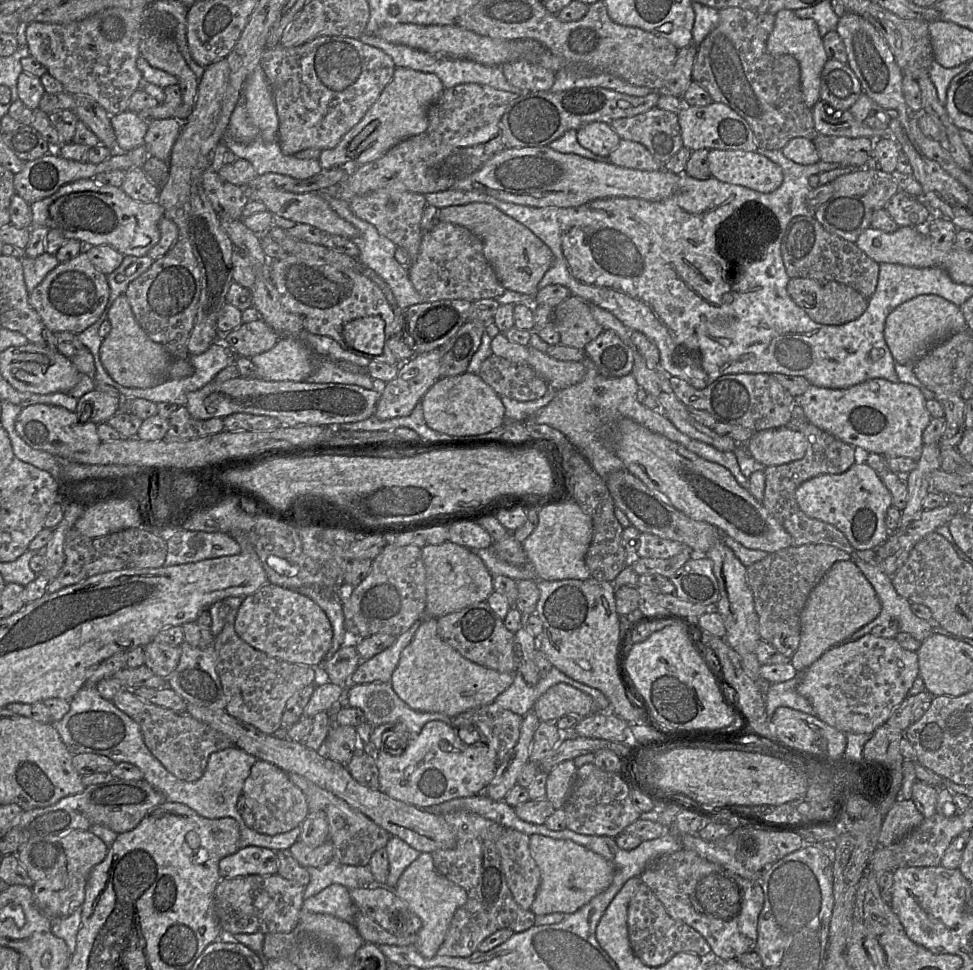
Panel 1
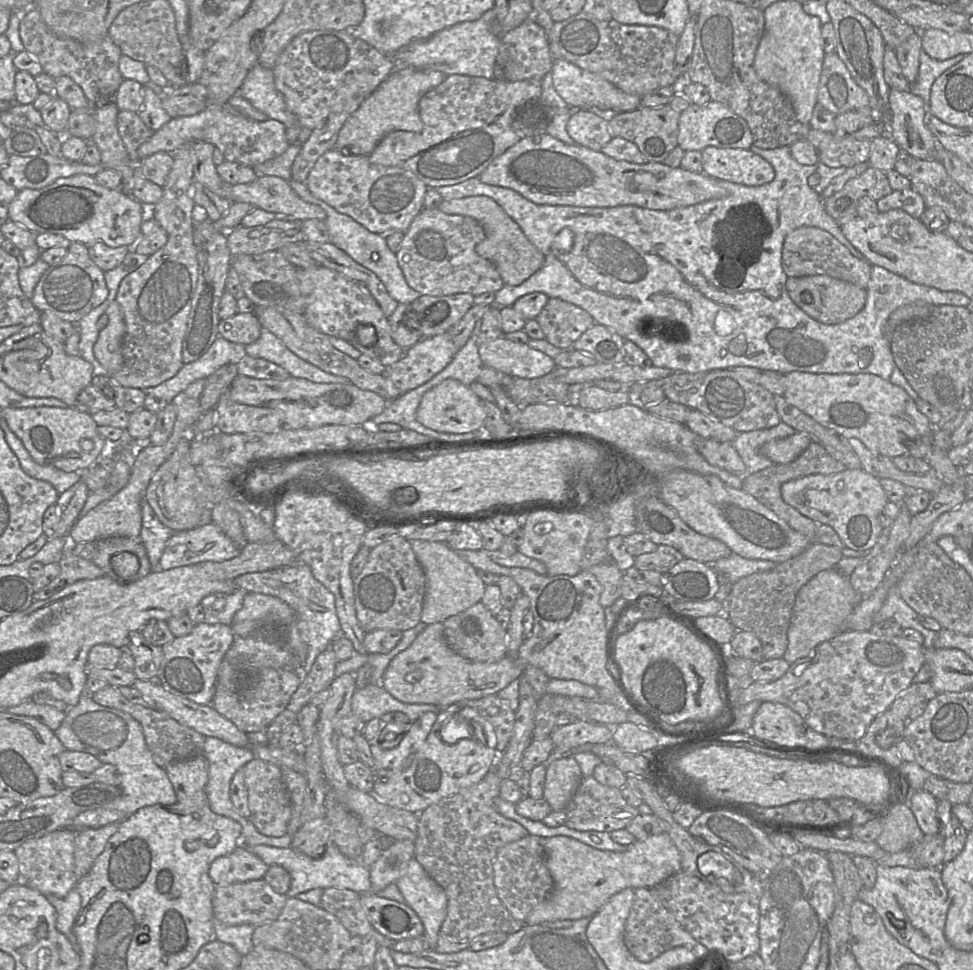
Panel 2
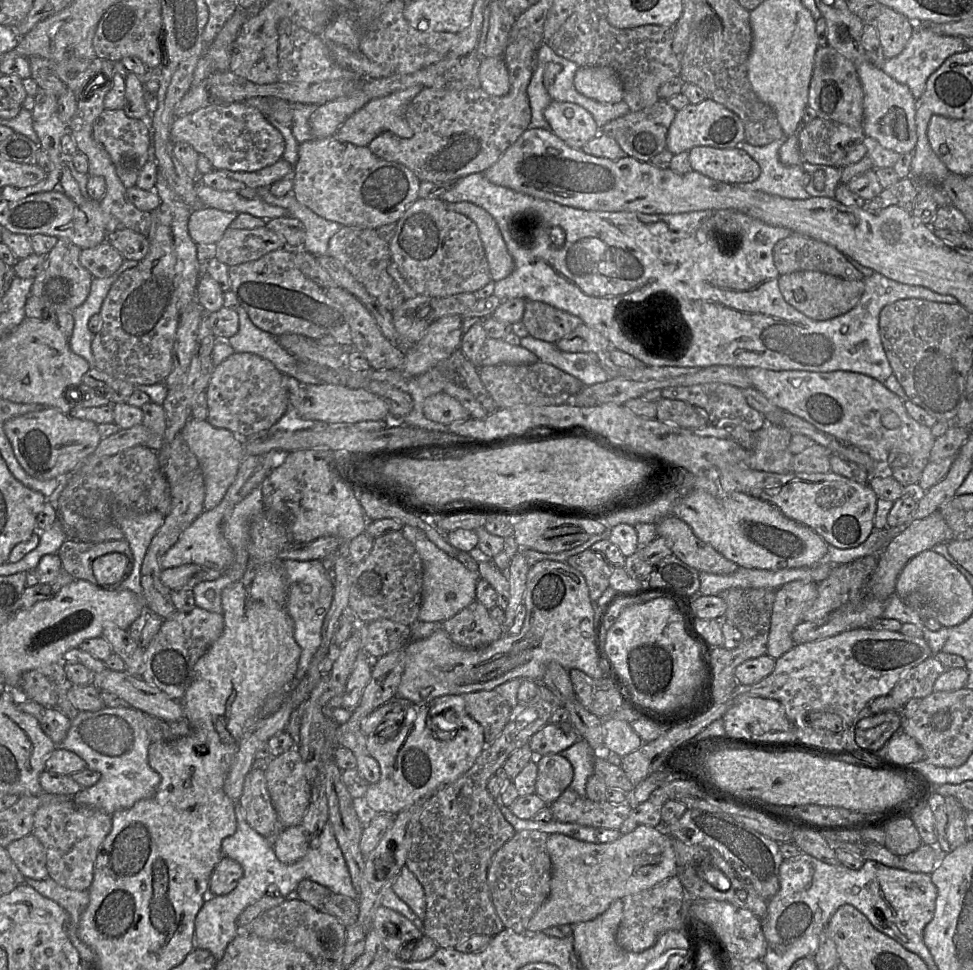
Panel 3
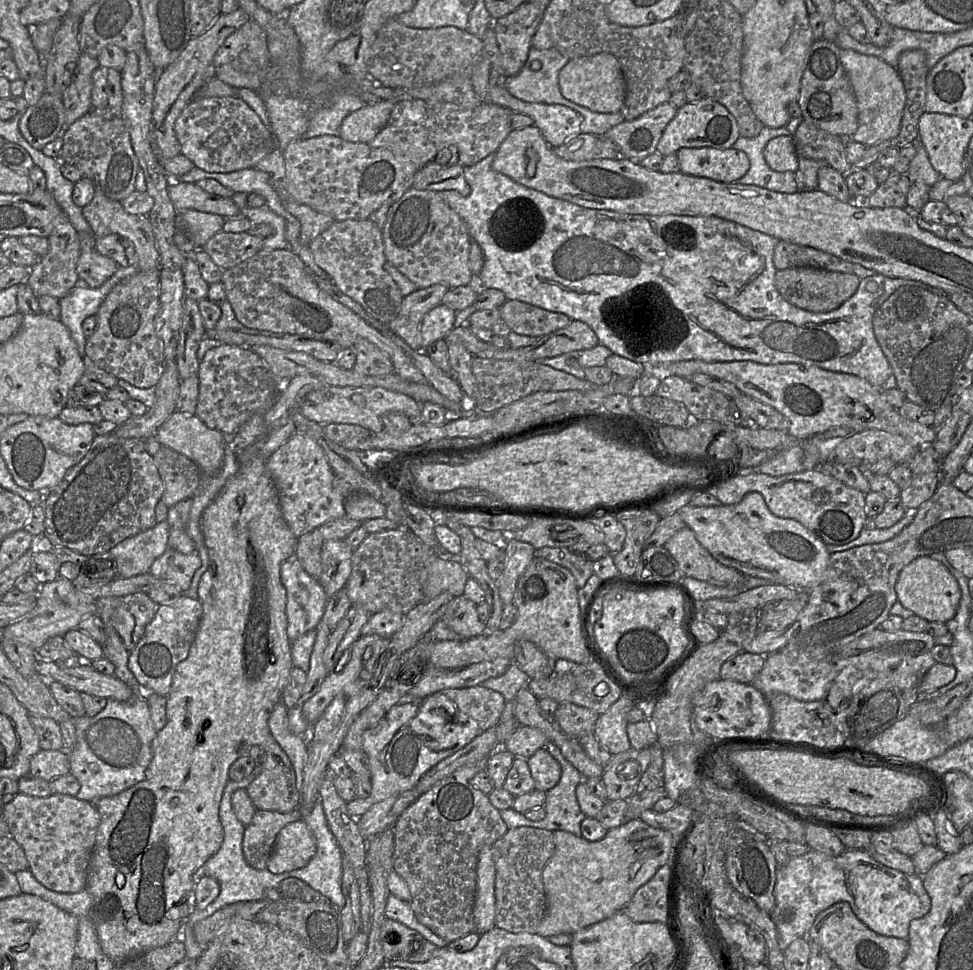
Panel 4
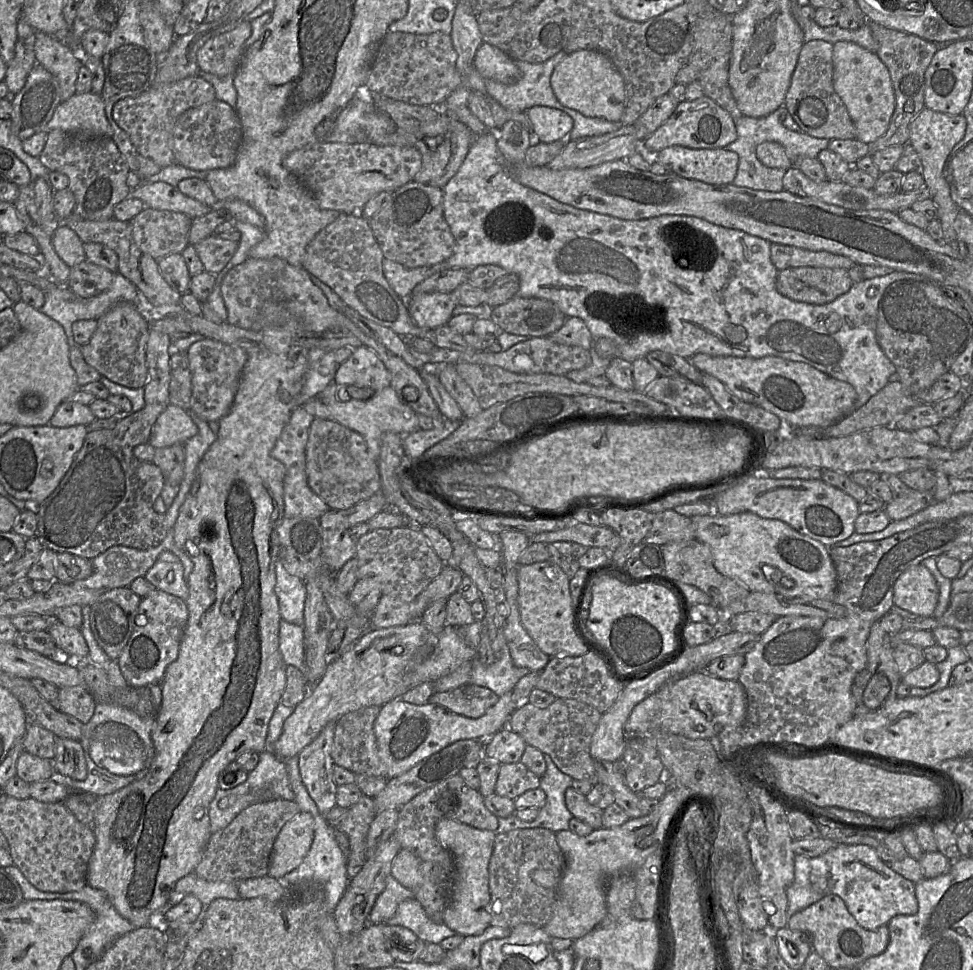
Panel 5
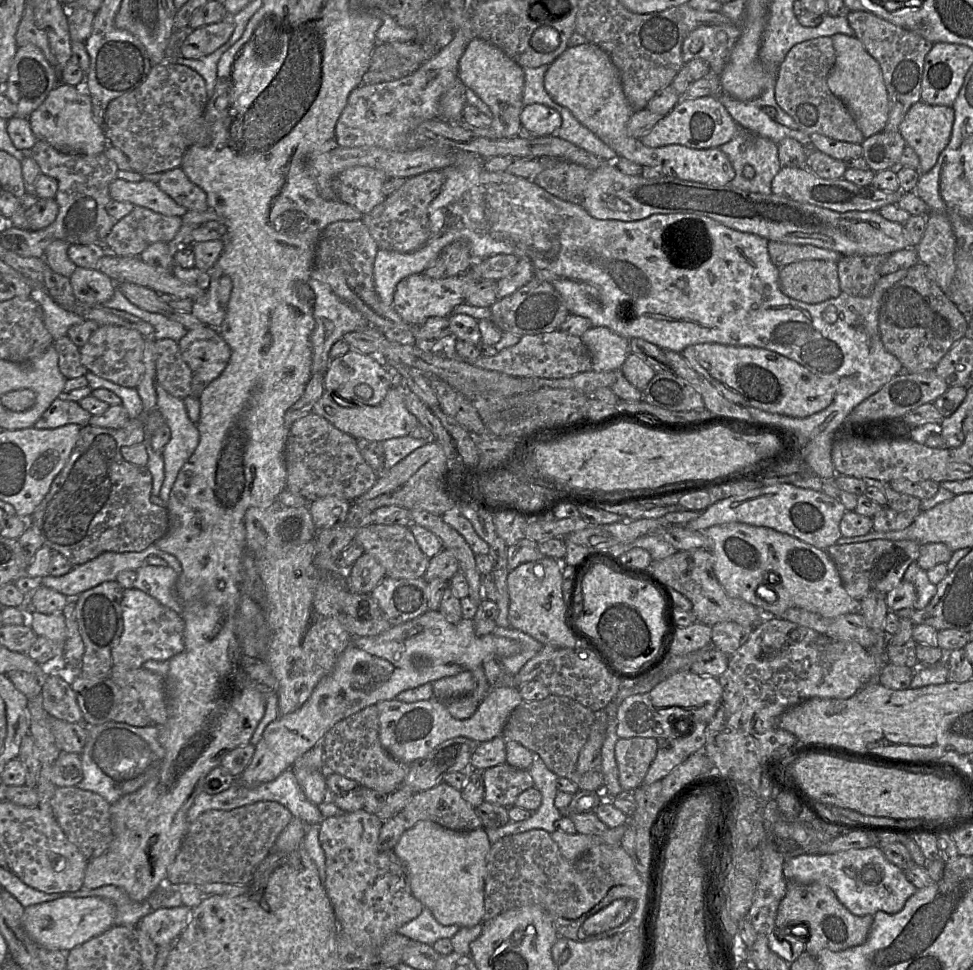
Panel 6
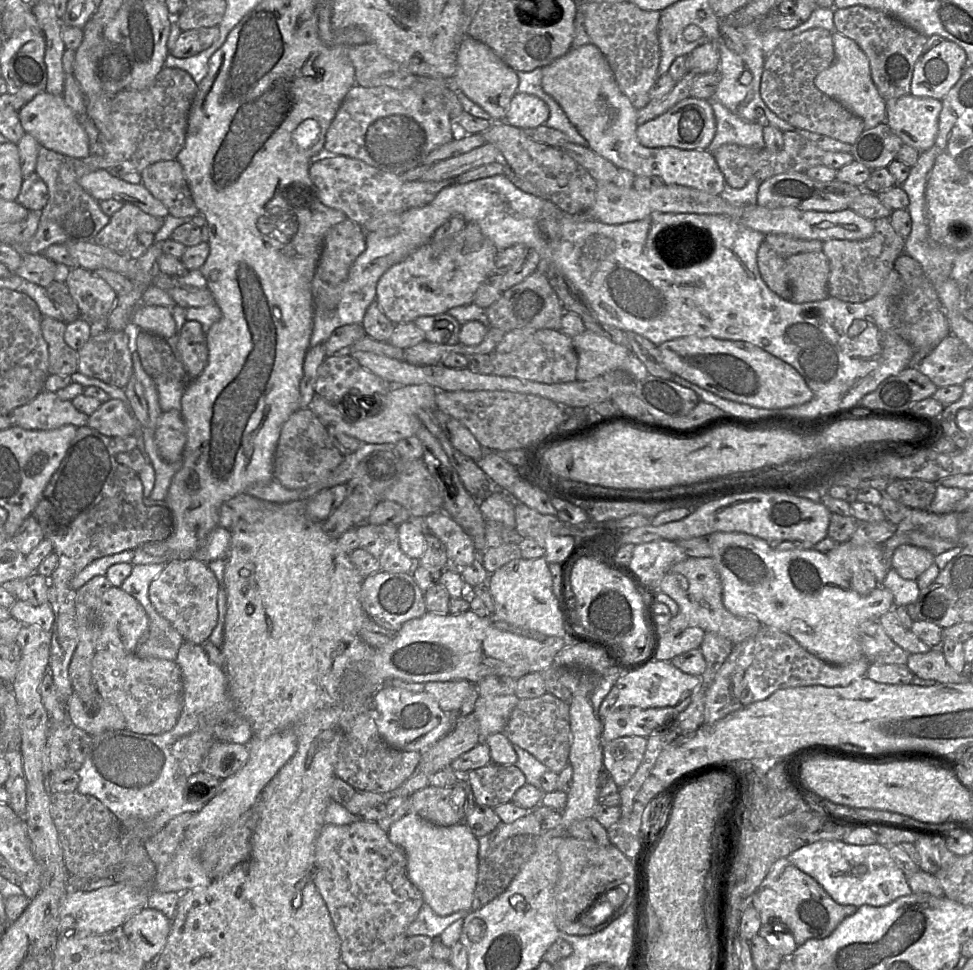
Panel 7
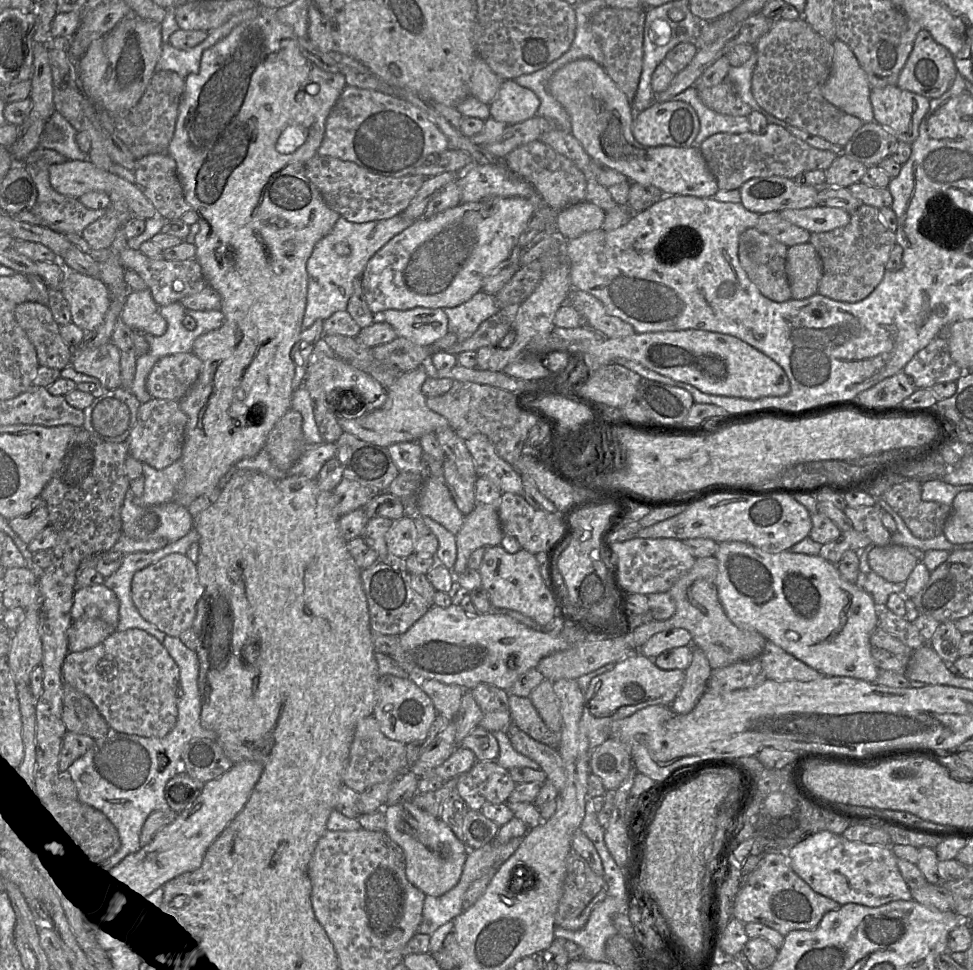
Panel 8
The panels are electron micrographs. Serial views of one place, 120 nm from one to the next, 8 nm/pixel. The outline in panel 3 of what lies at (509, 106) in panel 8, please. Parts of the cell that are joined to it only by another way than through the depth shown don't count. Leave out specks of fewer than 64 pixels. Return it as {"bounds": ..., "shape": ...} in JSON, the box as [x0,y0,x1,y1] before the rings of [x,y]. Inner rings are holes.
{"bounds":[479,57,600,149],"shape":[[[484,57],[479,68],[480,88],[493,96],[510,91],[510,78],[503,57]],[[552,100],[544,110],[549,129],[566,145],[581,149],[600,133],[593,116],[583,107]]]}

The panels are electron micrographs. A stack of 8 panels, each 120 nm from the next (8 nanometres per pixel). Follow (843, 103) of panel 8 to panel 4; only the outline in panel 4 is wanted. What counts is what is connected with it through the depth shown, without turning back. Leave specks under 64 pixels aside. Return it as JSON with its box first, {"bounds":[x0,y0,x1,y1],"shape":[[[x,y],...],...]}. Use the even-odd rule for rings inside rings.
{"bounds":[840,49,906,147],"shape":[[[841,49],[840,60],[849,77],[857,101],[858,128],[852,136],[852,140],[870,147],[896,137],[900,131],[906,104],[905,88],[896,68],[877,57],[850,49]]]}

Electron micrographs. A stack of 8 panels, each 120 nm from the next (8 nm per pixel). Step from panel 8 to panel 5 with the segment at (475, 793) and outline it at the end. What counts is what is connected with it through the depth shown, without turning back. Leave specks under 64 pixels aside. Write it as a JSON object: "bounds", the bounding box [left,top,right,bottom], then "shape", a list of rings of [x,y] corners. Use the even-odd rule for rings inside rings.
{"bounds":[494,761,540,800],"shape":[[[518,761],[500,766],[494,793],[515,800],[524,792],[539,786],[540,777]]]}

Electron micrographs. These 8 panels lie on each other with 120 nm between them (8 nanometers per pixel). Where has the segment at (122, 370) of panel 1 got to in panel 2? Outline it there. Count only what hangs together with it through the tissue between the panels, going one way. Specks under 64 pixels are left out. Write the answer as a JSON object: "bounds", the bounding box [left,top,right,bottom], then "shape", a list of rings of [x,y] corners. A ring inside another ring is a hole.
{"bounds":[93,300,126,374],"shape":[[[114,300],[105,314],[108,315],[107,326],[100,331],[93,351],[96,359],[110,374],[123,366],[122,342],[126,331],[124,316],[120,305]]]}

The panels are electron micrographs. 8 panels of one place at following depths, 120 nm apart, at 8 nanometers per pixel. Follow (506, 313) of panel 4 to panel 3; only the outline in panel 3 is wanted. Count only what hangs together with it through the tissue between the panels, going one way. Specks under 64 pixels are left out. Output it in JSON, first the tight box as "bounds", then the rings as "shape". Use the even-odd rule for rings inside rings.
{"bounds":[521,301,583,343],"shape":[[[526,301],[521,323],[529,336],[550,343],[583,324],[579,317],[539,301]]]}

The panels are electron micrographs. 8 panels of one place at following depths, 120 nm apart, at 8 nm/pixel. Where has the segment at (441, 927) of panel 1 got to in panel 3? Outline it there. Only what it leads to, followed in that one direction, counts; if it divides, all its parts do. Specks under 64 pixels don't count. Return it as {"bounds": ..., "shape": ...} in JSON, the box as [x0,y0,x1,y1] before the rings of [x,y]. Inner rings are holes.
{"bounds":[391,866,426,921],"shape":[[[404,866],[400,870],[391,889],[398,897],[407,903],[420,920],[423,921],[426,912],[424,888],[408,867]]]}

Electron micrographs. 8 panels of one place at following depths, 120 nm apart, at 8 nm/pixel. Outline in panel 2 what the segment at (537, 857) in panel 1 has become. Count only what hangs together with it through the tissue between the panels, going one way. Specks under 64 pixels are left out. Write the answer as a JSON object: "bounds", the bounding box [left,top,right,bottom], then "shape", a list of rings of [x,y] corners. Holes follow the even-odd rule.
{"bounds":[525,832,682,926],"shape":[[[666,832],[644,840],[636,840],[623,852],[598,850],[568,836],[540,837],[540,842],[545,851],[547,867],[554,881],[554,889],[548,898],[529,913],[525,920],[527,926],[539,925],[545,921],[575,921],[592,917],[613,895],[621,890],[651,888],[682,871],[680,853]]]}

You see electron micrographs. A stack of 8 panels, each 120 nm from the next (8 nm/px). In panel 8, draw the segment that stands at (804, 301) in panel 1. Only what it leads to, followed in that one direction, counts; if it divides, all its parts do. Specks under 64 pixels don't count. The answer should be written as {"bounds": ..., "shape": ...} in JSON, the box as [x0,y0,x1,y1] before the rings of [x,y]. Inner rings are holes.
{"bounds":[786,242,823,300],"shape":[[[809,242],[788,247],[786,273],[792,299],[802,300],[817,294],[823,266],[815,247]]]}

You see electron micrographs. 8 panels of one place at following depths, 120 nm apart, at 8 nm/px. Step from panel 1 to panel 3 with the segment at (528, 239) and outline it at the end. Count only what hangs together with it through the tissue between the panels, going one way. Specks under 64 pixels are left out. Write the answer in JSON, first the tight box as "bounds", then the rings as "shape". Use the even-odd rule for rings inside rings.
{"bounds":[447,202,514,282],"shape":[[[470,202],[447,203],[447,207],[476,224],[492,281],[497,282],[509,276],[514,269],[514,261],[494,218],[486,210]]]}

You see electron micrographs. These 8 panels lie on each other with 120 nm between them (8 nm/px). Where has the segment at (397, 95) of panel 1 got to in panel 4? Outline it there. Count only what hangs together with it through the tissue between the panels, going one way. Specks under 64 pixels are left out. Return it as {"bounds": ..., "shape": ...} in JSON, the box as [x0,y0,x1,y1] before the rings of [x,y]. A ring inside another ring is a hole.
{"bounds":[339,100,395,143],"shape":[[[391,100],[367,104],[342,121],[339,137],[353,143],[368,143],[387,124],[395,106]]]}

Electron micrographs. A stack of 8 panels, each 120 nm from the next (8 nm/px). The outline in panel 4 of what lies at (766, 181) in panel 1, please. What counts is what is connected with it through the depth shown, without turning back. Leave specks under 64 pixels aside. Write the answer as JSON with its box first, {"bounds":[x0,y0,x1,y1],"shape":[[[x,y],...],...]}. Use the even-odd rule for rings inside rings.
{"bounds":[676,148,750,183],"shape":[[[682,148],[676,156],[681,173],[721,183],[735,183],[750,168],[747,155],[734,148]]]}

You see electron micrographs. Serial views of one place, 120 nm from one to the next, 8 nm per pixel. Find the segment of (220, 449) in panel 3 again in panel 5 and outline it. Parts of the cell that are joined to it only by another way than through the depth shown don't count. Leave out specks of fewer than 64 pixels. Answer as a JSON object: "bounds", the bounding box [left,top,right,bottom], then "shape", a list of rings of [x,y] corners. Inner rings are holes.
{"bounds":[148,404,197,448],"shape":[[[169,404],[154,423],[148,443],[154,448],[183,445],[197,431],[188,411]]]}

